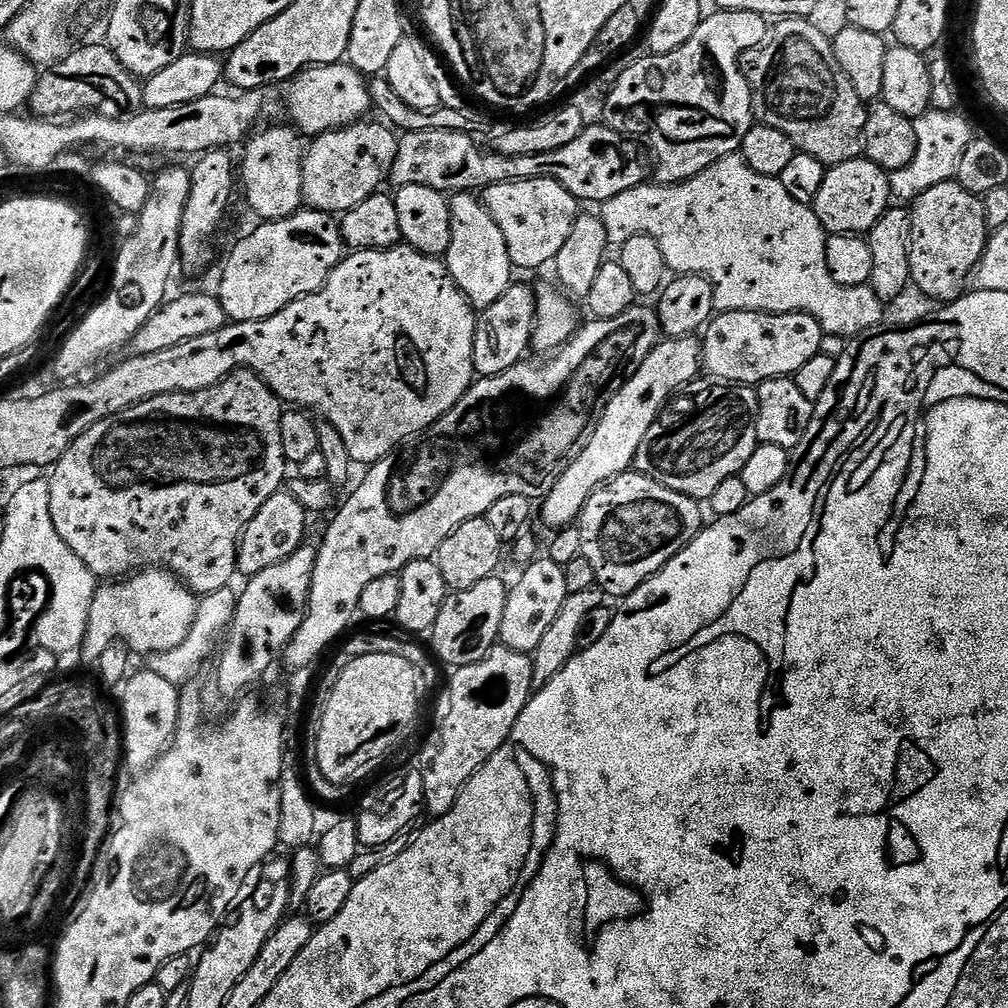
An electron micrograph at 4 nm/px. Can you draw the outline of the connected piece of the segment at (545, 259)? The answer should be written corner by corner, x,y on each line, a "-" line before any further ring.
549,179
498,182
483,189
482,199
490,218
498,222
502,238
506,238
506,250
510,250
510,262
516,270
551,265
558,250
566,246
578,215
578,201
558,182

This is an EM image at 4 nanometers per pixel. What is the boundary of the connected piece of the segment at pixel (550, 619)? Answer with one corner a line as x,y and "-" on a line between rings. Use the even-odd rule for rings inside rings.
537,558
527,565
528,568
508,590
506,610
502,614
502,630
499,643
515,652
531,654
542,642
546,629
558,618
558,610
562,610
562,602
566,602
566,574
564,565
556,564
547,558

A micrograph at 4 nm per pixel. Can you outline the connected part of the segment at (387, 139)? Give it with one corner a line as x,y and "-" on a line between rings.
357,122
334,128
307,145
302,166
302,190
304,204
309,209
343,214
381,191
380,183
392,171
398,136
387,123
368,123

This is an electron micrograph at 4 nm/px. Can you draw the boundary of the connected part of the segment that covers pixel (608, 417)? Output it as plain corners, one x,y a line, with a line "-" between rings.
674,336
661,339
660,343
646,354
646,362
638,366
638,370
625,382
622,390
610,398
606,406
606,414
602,414
602,422
598,422
598,430
594,430
594,438
586,442
586,450
570,462
566,474
554,482
554,486
543,497
544,509
539,509
538,516
551,530
559,530
575,525
580,518
580,511
586,502
608,481
621,476
635,465
638,446
642,446
642,438
646,438
646,430
654,426
654,422
664,411
666,405
696,375
702,372
702,344
696,336

